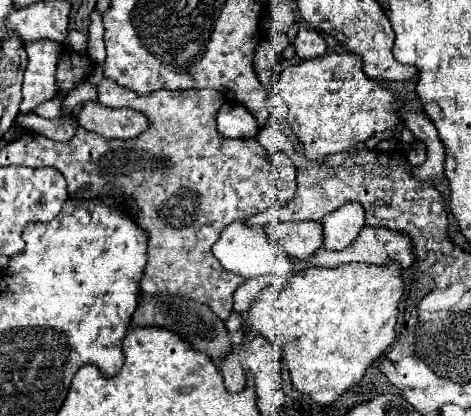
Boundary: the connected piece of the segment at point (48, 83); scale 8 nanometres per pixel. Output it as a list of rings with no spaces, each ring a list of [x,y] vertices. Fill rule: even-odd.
[[[40,39],[40,43],[28,43],[26,51],[28,67],[22,85],[22,113],[34,109],[38,103],[47,101],[57,93],[58,43]]]

